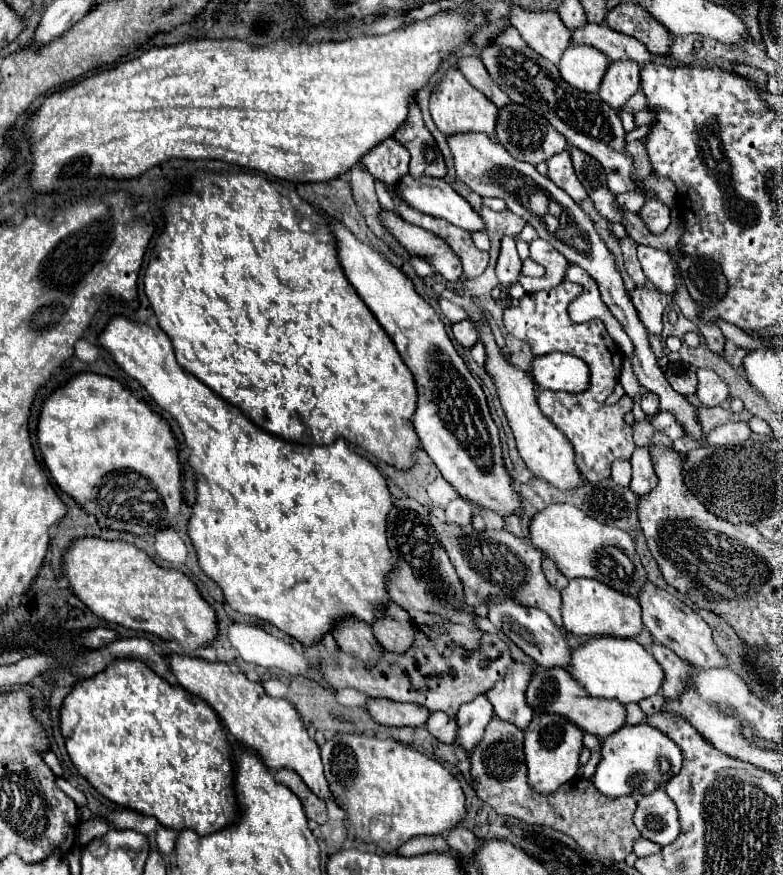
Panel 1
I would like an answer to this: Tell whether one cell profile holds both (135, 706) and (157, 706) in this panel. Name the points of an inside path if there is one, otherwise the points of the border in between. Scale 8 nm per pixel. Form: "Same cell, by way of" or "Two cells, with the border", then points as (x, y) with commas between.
Same cell, by way of (146, 706)

